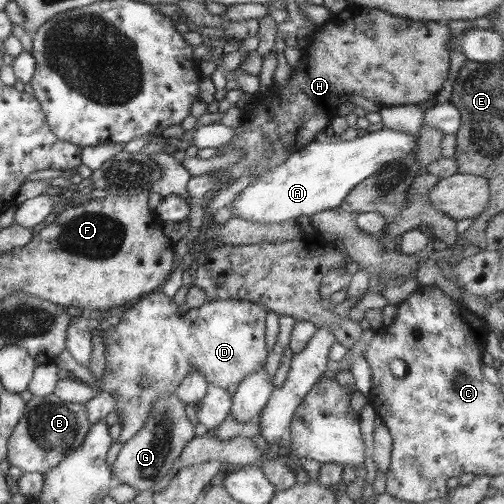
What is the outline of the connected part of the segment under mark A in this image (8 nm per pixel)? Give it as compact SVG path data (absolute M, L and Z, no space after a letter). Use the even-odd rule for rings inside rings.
M383 127L378 131L360 132L351 141L336 138L325 142L313 140L243 188L230 207L237 218L265 226L333 210L341 206L342 199L356 184L371 176L385 163L391 164L411 153L411 146L417 138L417 134L405 134Z

